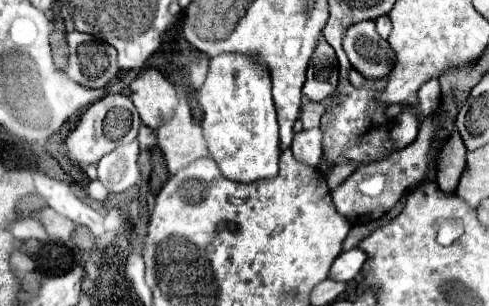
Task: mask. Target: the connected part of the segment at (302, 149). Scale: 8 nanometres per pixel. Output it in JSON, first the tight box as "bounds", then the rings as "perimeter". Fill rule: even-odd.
{"bounds":[291,128,321,168],"perimeter":[[[313,128],[313,130],[303,130],[299,134],[295,134],[295,142],[291,146],[293,150],[293,156],[297,162],[301,164],[307,164],[307,166],[313,166],[313,168],[319,168],[319,162],[321,162],[321,130],[319,128]]]}

